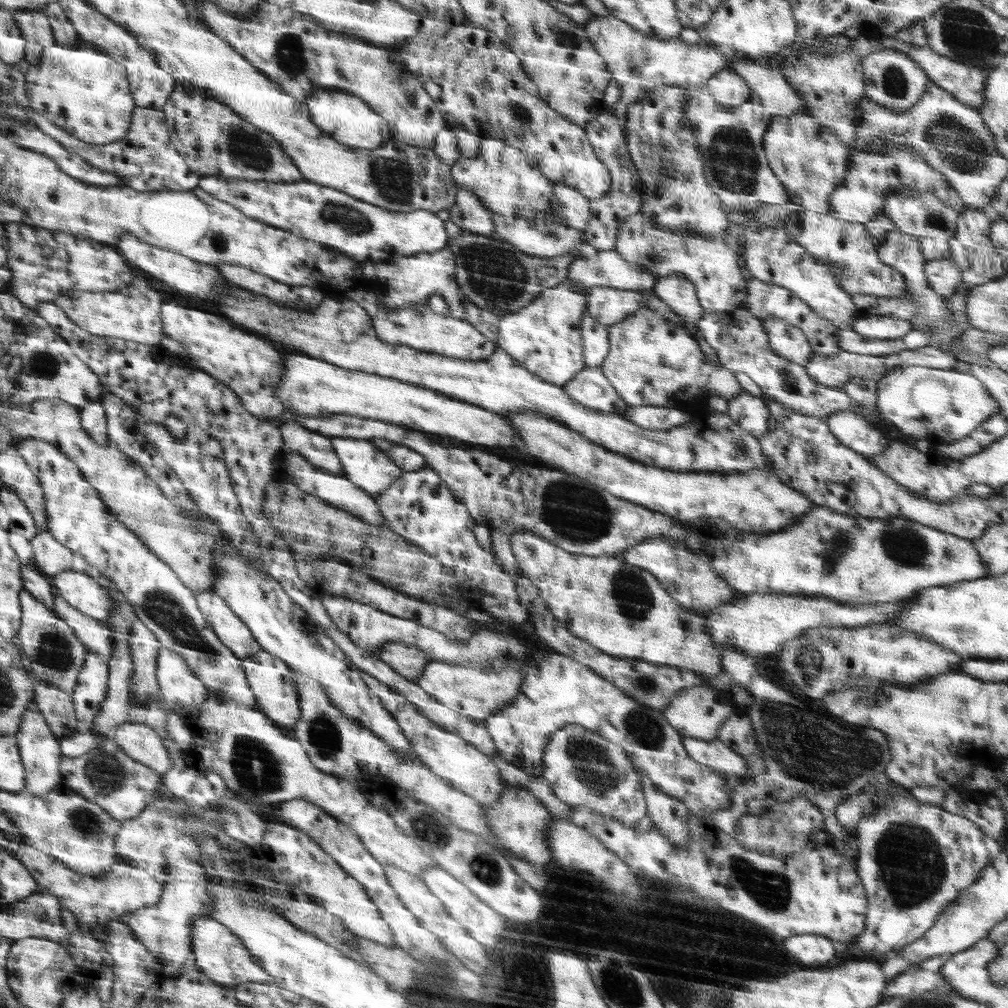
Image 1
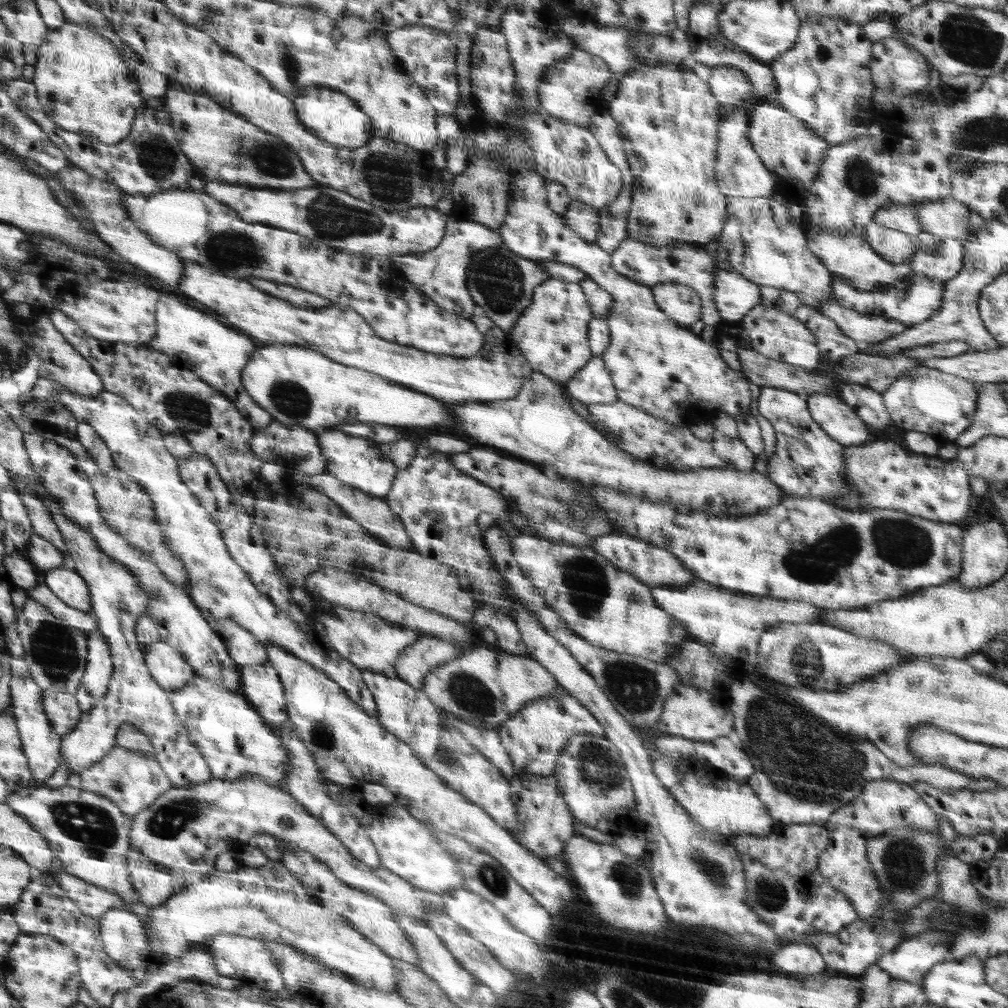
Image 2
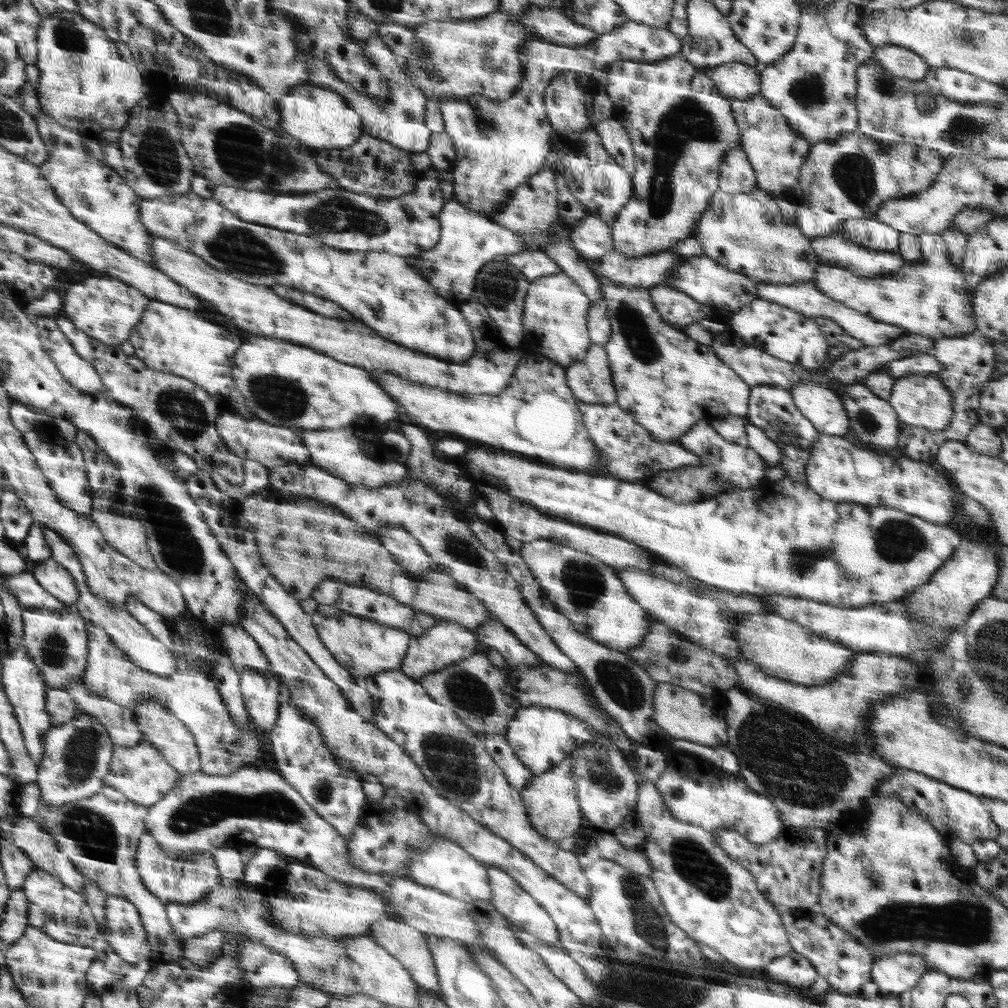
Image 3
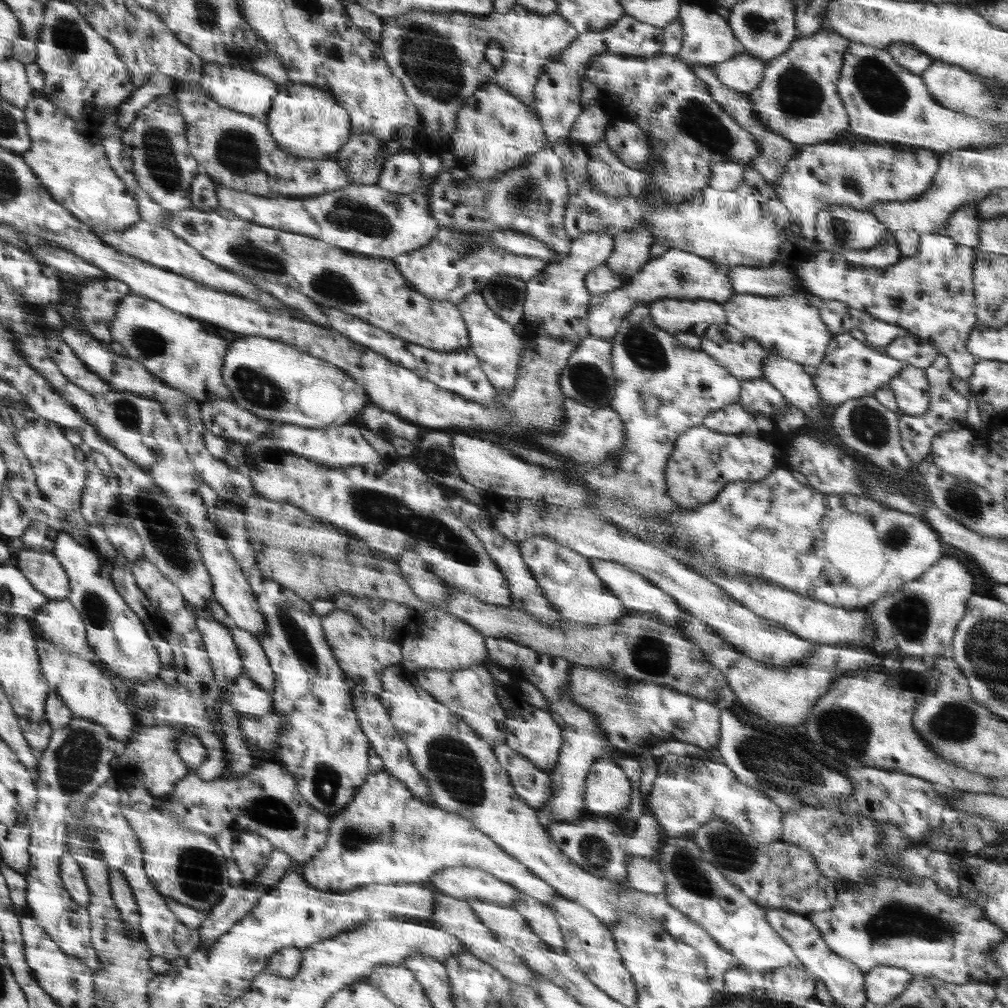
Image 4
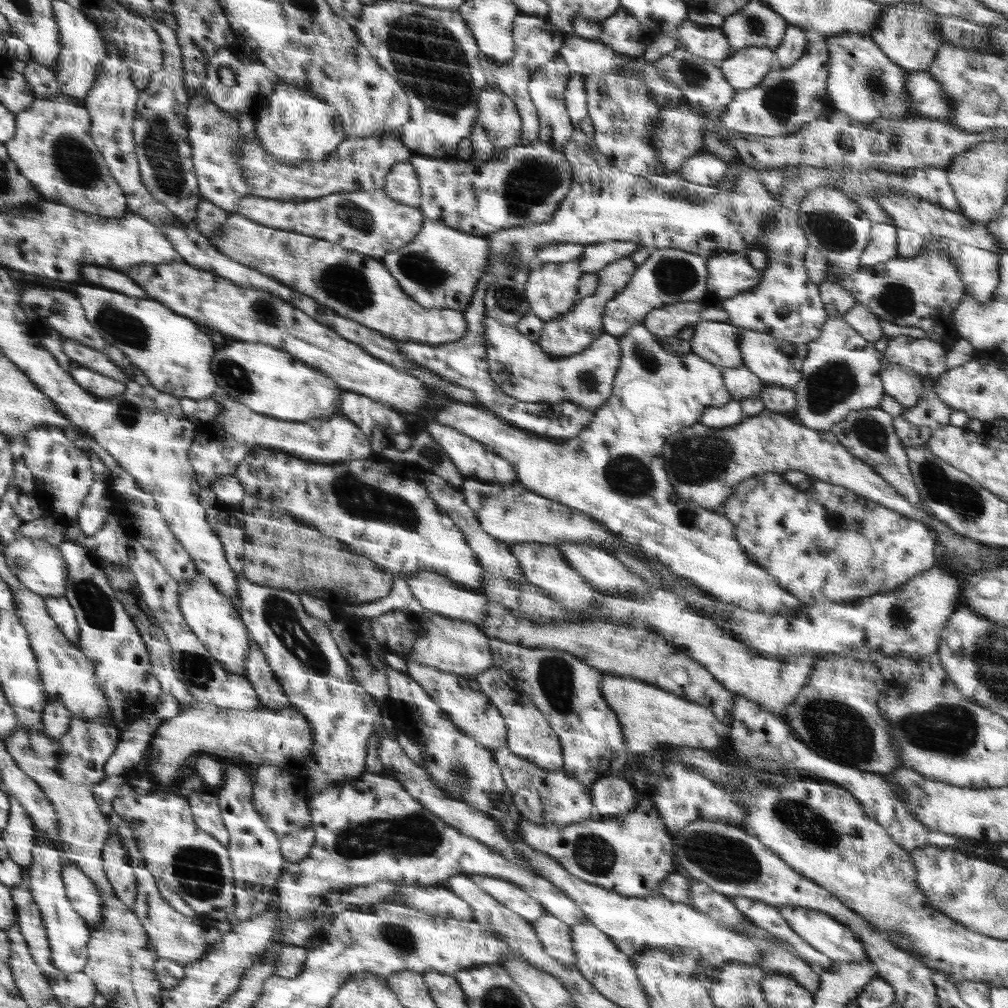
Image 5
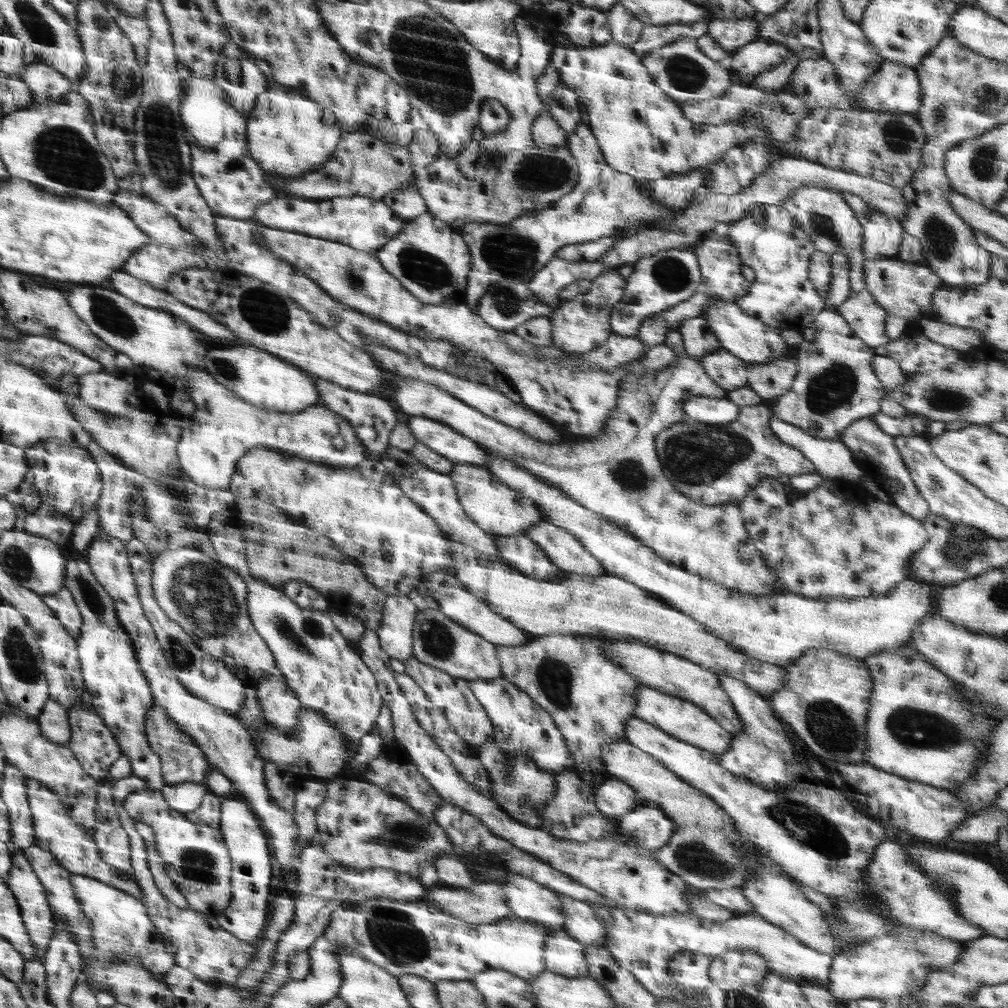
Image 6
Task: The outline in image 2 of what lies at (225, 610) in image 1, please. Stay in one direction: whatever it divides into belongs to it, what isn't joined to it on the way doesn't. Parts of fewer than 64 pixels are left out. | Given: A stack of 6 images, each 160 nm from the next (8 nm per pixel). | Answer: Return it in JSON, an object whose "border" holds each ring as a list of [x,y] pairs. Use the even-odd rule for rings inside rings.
{"border":[[[206,616],[213,628],[228,648],[229,654],[239,666],[265,664],[268,651],[254,634],[229,618],[212,618]]]}

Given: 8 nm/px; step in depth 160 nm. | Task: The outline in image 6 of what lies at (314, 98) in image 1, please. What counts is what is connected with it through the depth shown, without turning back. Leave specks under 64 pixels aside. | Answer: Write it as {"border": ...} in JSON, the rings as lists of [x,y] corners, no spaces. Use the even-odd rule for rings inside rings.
{"border":[[[268,88],[261,92],[257,96],[254,108],[249,112],[250,157],[257,161],[265,176],[275,176],[279,180],[288,180],[288,178],[320,169],[336,152],[342,136],[344,132],[332,110],[289,88]]]}

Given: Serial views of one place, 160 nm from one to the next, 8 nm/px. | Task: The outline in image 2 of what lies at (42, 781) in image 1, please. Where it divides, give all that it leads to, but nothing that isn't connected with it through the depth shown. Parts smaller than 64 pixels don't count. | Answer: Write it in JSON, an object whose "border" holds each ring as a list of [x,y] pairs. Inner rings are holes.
{"border":[[[24,657],[12,659],[13,705],[11,709],[15,716],[17,729],[20,731],[21,742],[32,770],[33,781],[44,781],[51,778],[61,765],[61,735],[54,730],[48,715],[45,713],[43,688],[38,686],[33,678],[29,665]]]}

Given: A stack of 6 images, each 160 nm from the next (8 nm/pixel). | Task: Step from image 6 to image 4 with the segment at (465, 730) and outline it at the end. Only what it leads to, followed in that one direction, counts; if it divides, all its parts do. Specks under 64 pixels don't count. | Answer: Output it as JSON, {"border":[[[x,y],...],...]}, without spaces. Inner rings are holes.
{"border":[[[486,664],[471,666],[464,670],[422,669],[417,671],[418,684],[425,688],[438,702],[445,704],[454,713],[461,715],[486,742],[496,746],[507,742],[508,712],[497,698],[498,682],[492,677]]]}

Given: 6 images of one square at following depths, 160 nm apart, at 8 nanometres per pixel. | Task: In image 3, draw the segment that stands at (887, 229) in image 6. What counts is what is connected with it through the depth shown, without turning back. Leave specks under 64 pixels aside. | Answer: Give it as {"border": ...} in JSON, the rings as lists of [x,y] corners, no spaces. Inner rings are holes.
{"border":[[[842,234],[811,239],[820,265],[845,268],[863,277],[884,277],[902,268],[905,260],[897,251],[879,251],[854,244]]]}

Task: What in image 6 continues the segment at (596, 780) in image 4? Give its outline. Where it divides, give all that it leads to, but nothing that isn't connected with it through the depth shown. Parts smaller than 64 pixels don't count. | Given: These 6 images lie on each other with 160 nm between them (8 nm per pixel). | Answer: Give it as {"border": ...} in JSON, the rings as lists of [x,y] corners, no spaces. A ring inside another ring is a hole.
{"border":[[[608,778],[595,789],[597,809],[606,817],[625,816],[640,804],[629,783]]]}

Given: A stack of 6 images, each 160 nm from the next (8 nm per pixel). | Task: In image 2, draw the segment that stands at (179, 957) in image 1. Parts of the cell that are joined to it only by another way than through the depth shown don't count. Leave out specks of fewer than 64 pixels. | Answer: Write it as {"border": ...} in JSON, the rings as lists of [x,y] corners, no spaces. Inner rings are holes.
{"border":[[[266,862],[260,868],[238,868],[233,872],[216,871],[210,878],[197,883],[185,883],[178,894],[173,894],[164,904],[150,907],[149,920],[143,924],[150,948],[162,955],[163,960],[174,960],[196,945],[214,938],[217,934],[239,934],[250,938],[277,938],[293,946],[298,952],[307,954],[328,969],[344,973],[350,981],[366,989],[382,992],[396,992],[397,974],[393,958],[366,938],[344,915],[326,908],[314,896],[309,896],[307,888],[291,871],[276,862]]]}

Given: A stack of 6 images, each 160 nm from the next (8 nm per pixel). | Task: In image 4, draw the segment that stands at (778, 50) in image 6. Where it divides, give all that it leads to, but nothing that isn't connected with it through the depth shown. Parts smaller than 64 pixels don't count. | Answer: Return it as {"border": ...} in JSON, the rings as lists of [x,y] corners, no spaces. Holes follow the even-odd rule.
{"border":[[[746,53],[721,62],[712,69],[726,88],[748,94],[756,90],[762,82],[765,63]]]}

